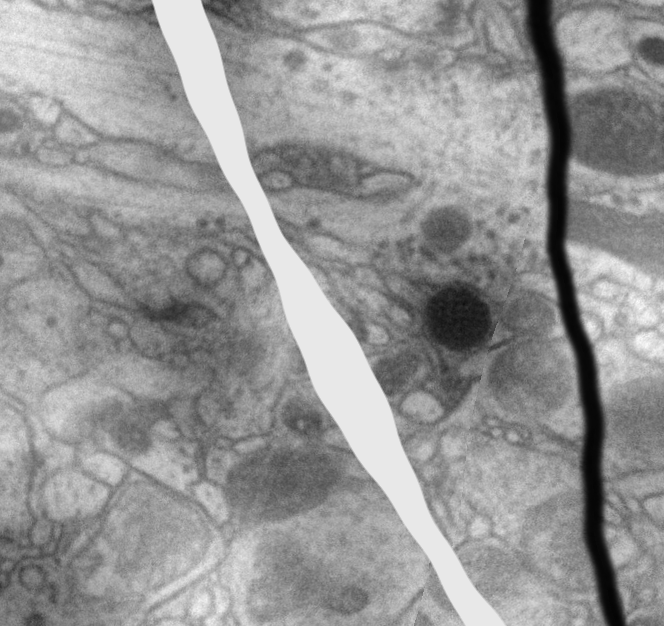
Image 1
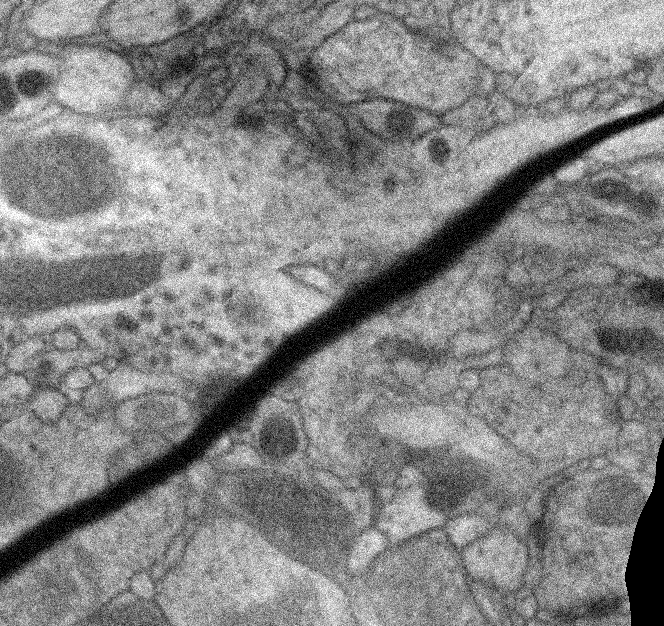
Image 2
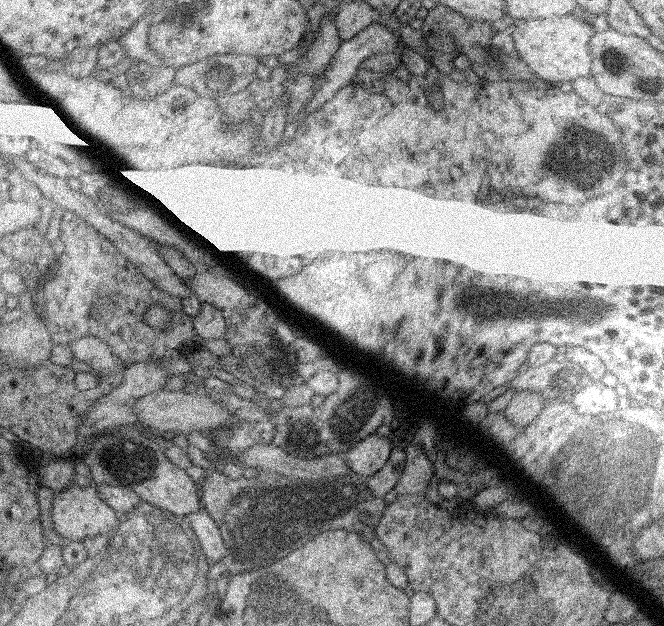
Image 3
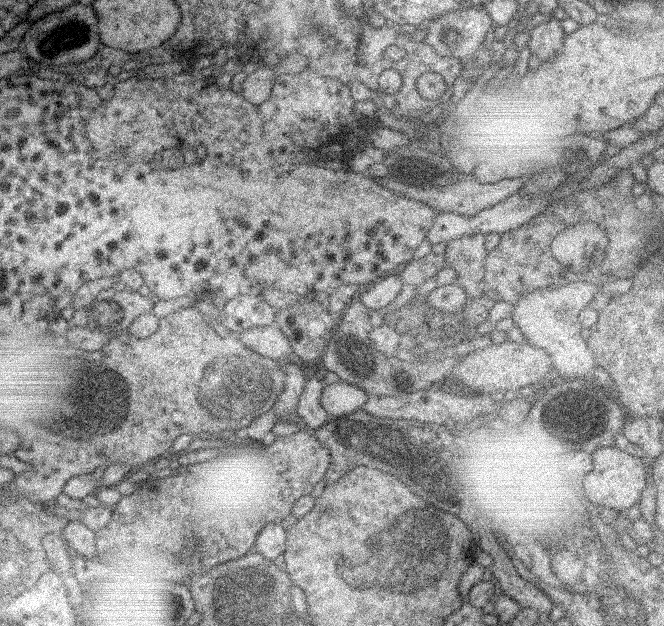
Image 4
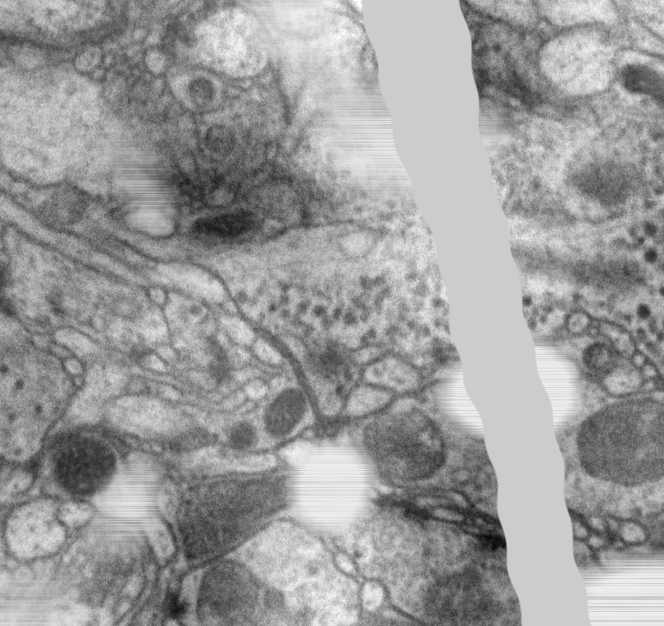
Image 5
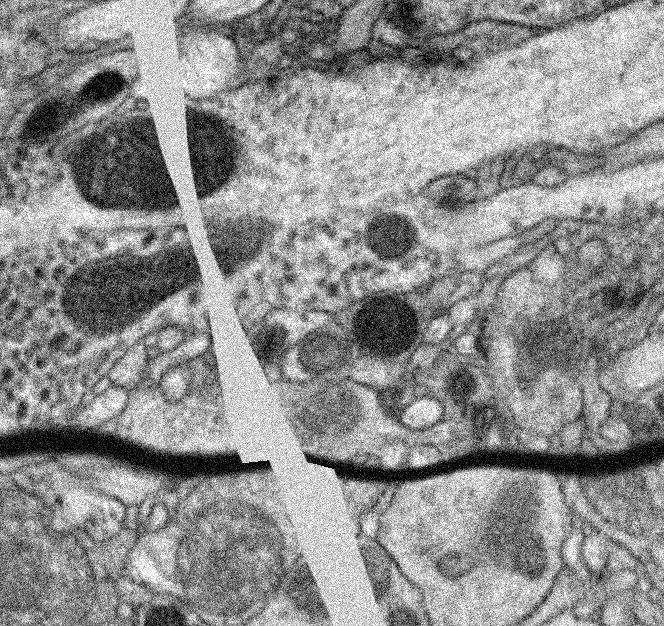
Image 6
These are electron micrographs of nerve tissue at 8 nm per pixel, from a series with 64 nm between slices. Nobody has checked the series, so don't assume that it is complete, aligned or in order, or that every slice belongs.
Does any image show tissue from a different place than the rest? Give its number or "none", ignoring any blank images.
none

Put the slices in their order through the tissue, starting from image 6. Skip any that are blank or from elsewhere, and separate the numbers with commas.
6, 1, 2, 3, 5, 4

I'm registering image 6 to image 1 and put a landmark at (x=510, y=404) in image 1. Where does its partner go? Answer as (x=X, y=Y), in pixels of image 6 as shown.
(x=343, y=440)

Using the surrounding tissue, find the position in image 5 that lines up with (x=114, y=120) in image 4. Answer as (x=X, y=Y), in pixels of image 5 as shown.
(x=599, y=164)

